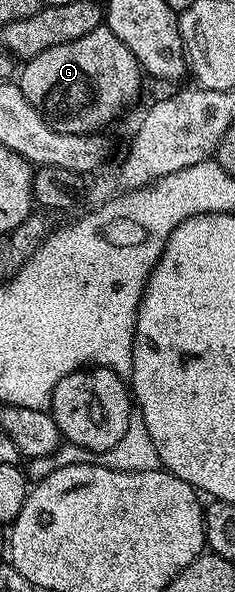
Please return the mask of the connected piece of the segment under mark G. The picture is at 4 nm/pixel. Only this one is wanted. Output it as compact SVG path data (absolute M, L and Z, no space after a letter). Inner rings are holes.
M102 24L99 28L95 28L95 32L87 32L87 36L79 36L79 40L71 40L67 44L55 44L55 48L47 48L47 52L39 52L39 56L28 59L24 63L25 66L21 70L21 78L19 77L19 85L23 96L27 96L29 103L38 110L49 123L59 132L67 132L68 134L92 134L100 131L100 126L105 126L117 114L117 109L124 104L128 98L133 98L141 90L141 78L143 79L143 71L141 65L135 60L135 56L131 52L131 48L127 48L127 44L123 44L123 40L119 40L119 36L115 36L115 32L111 32L109 27Z

